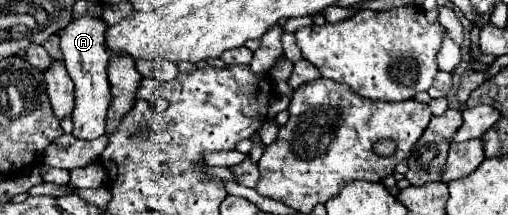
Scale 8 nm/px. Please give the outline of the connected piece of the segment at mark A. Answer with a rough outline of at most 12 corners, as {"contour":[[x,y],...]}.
{"contour":[[92,16],[60,34],[74,90],[76,138],[106,130],[106,24]]}

